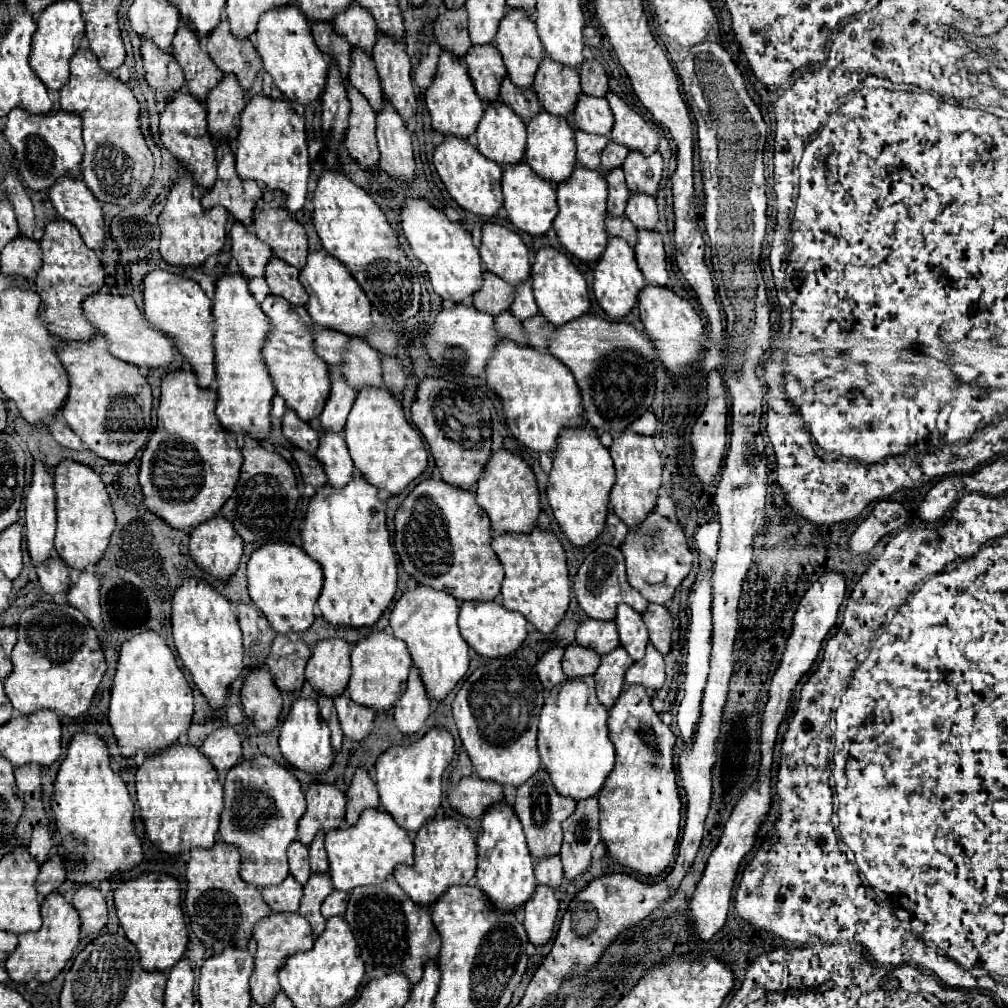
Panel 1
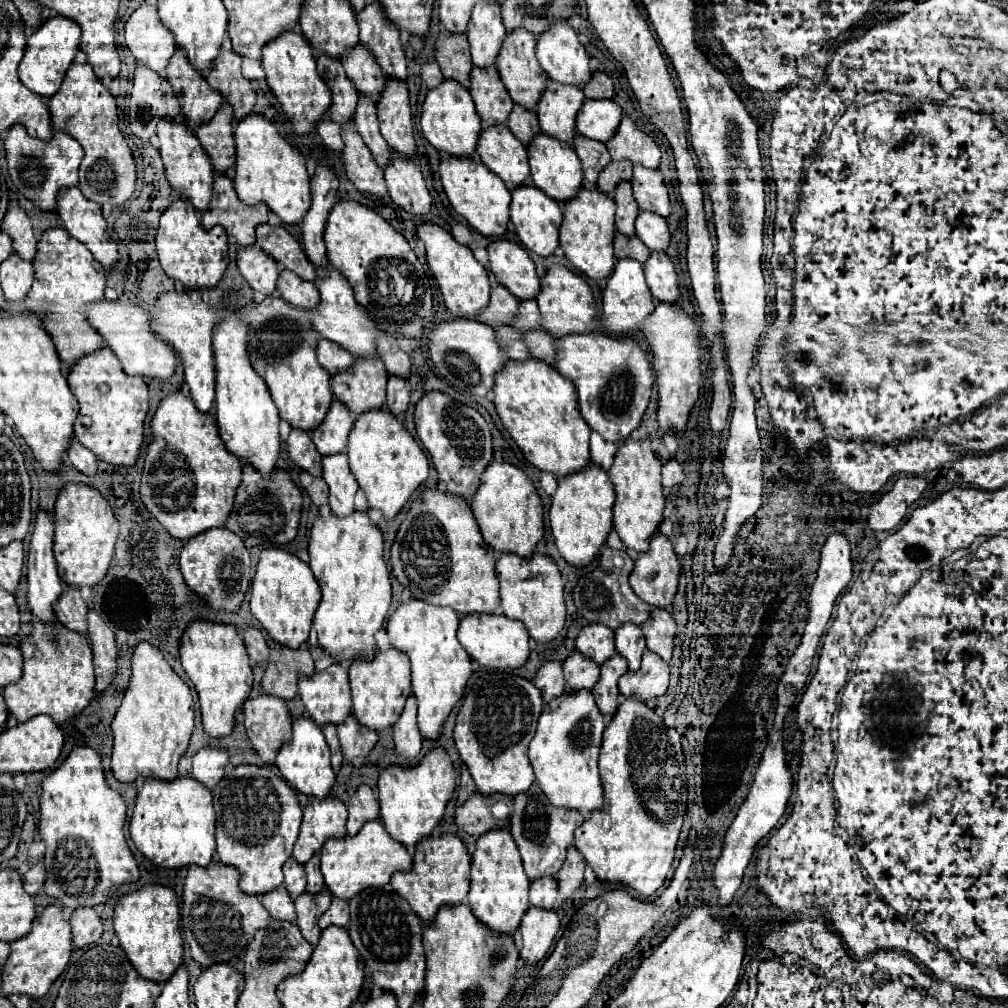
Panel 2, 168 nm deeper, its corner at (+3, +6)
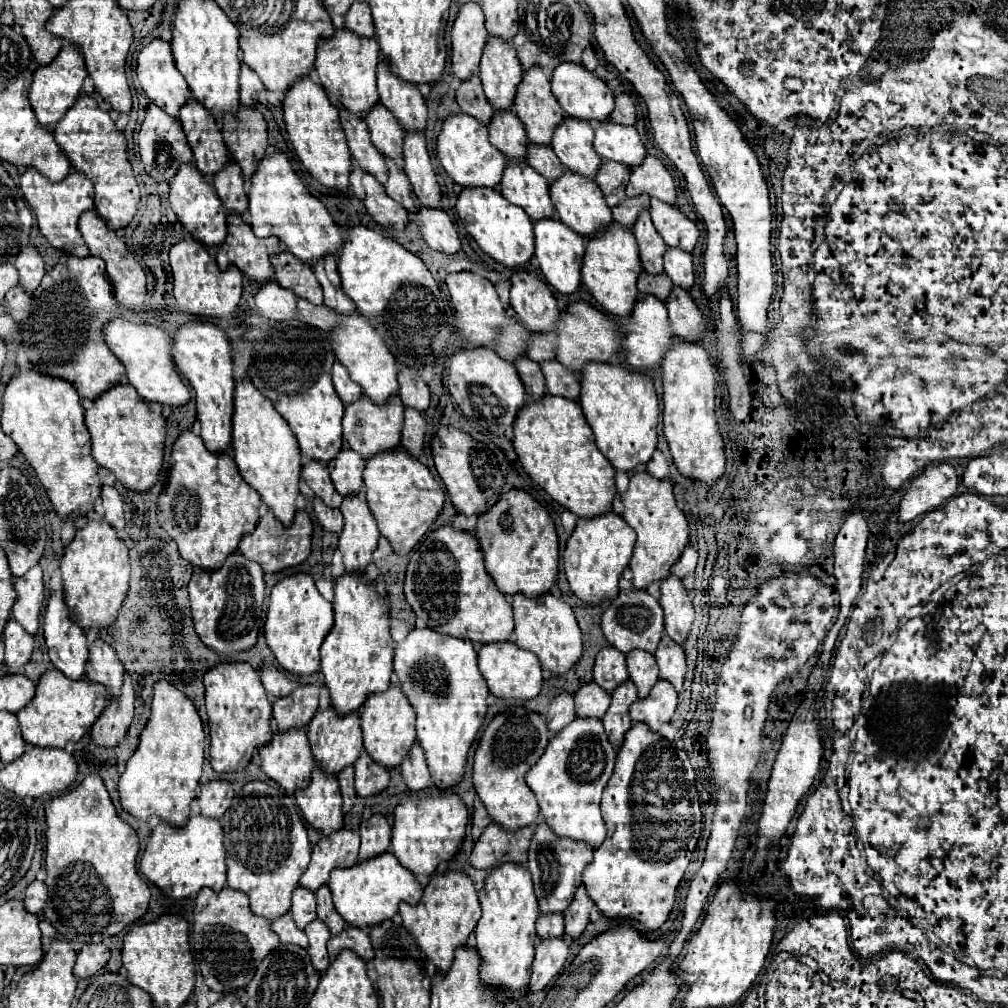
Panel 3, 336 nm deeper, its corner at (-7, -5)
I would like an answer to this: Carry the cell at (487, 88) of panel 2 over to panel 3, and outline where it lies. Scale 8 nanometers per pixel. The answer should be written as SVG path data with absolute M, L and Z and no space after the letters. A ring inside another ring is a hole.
M499 110L489 122L489 142L507 160L525 160L525 148L529 144L527 132L515 112Z

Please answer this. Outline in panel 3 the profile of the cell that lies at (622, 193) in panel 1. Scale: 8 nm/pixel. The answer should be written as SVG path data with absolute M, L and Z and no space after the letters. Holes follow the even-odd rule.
M643 210L635 224L633 224L633 234L639 244L639 258L641 264L647 272L663 272L663 238L655 232L655 226L649 218L649 212Z

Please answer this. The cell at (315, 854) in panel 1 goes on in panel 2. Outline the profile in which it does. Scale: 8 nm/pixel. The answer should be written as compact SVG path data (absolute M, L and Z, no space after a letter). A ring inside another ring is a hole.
M313 855L311 861L305 865L305 873L307 873L307 893L317 895L325 889L321 871L319 871L319 855Z

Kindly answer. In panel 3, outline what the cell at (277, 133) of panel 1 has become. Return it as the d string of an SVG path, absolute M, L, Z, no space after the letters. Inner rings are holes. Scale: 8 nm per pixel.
M275 150L273 154L267 154L267 156L263 156L259 160L257 170L251 176L251 184L249 184L249 194L247 196L249 196L249 208L247 208L249 224L251 224L253 232L255 232L255 236L259 236L259 238L277 236L285 244L287 252L295 254L297 258L301 258L307 264L311 264L311 262L315 264L323 254L339 252L339 248L343 244L343 238L337 232L337 224L333 222L333 218L327 212L327 208L323 206L323 202L307 192L307 188L301 182L301 178L293 172L289 158L281 150Z

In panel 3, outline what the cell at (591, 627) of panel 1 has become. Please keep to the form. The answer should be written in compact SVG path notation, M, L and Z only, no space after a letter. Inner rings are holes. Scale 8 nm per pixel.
M613 646L603 648L595 658L593 680L607 692L613 692L627 678L629 674L627 674L627 664L625 664L625 654Z

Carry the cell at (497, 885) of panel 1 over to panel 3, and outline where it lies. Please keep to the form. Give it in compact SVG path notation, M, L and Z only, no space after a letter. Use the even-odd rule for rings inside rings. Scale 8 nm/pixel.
M499 864L499 868L491 868L483 888L479 890L479 902L481 902L483 914L475 928L475 946L483 960L481 978L485 984L503 990L505 996L509 998L513 990L527 988L529 974L531 974L531 962L533 962L533 954L535 954L535 944L537 944L535 920L539 916L539 908L537 908L533 884L531 884L531 874L521 864Z

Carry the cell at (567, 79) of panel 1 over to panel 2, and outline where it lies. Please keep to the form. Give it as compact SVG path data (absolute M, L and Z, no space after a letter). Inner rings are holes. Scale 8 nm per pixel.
M549 81L549 87L545 89L545 95L537 105L537 119L541 131L549 137L571 143L577 135L575 117L583 101L585 95L579 87Z

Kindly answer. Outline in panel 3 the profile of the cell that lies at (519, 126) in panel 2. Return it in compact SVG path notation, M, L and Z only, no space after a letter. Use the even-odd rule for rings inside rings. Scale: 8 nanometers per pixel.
M529 142L529 146L527 146L527 164L531 164L531 168L535 168L539 174L543 174L549 182L559 178L559 174L563 174L563 170L565 170L561 160L555 156L555 152L549 144L541 146L541 144Z

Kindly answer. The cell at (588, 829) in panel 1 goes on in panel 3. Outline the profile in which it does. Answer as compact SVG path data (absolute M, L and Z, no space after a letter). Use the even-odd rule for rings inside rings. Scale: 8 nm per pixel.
M581 884L565 912L565 934L569 934L571 938L577 938L585 930L585 926L589 922L589 910L593 906L595 904L591 902L589 894L585 892L585 886Z

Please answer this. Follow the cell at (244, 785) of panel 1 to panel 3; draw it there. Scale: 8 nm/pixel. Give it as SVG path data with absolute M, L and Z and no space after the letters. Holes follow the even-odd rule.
M249 782L237 792L221 818L227 850L227 886L243 890L251 900L251 912L267 920L287 914L291 892L309 866L311 844L307 826L297 810L295 796L269 796L263 782Z

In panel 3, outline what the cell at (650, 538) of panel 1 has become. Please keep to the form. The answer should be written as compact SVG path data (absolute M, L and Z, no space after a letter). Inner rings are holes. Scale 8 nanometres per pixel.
M669 574L663 582L661 582L661 598L659 604L665 612L665 632L675 640L675 642L685 642L695 612L693 612L693 604L689 598L689 592L685 590L681 578L677 578L675 574Z

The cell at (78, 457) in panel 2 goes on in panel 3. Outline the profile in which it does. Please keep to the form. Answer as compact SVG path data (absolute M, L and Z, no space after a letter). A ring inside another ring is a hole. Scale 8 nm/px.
M107 484L101 486L101 504L103 504L103 510L105 510L105 520L117 532L121 532L123 526L125 526L125 520L123 520L123 502L121 502L119 492L113 486L107 486Z

